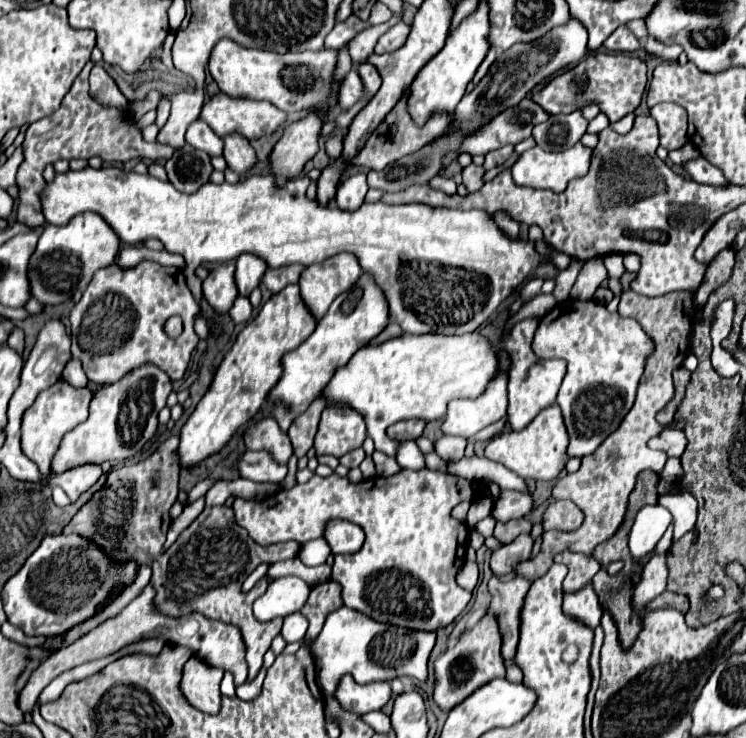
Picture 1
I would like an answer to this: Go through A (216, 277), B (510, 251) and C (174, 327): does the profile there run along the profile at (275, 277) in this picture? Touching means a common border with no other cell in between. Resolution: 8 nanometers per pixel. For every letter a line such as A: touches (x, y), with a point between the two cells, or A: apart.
A: apart
B: touches (287, 265)
C: apart

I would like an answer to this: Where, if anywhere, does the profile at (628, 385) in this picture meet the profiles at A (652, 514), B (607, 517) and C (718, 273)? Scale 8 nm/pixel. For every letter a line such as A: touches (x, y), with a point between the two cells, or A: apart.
A: apart
B: touches (638, 383)
C: apart

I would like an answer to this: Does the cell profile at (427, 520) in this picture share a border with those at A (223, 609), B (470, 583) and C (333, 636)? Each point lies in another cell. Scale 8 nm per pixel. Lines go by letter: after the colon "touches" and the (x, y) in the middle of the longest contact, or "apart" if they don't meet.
A: touches (254, 539)
B: touches (457, 583)
C: touches (385, 622)

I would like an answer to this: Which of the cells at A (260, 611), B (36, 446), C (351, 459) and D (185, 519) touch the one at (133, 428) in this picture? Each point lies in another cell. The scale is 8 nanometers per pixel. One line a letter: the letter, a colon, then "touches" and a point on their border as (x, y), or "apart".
A: apart
B: touches (69, 432)
C: apart
D: apart

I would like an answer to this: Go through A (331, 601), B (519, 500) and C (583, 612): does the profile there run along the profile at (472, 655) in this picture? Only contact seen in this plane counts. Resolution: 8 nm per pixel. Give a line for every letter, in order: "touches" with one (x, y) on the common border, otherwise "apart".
A: apart
B: apart
C: apart

